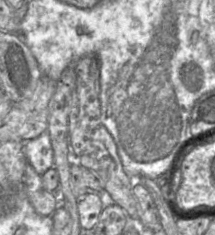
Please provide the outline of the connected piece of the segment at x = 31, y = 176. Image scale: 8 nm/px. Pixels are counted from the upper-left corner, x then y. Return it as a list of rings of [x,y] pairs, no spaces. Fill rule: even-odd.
[[[27,163],[23,179],[28,199],[35,211],[45,217],[51,217],[60,204],[58,193],[44,189],[41,175]]]

